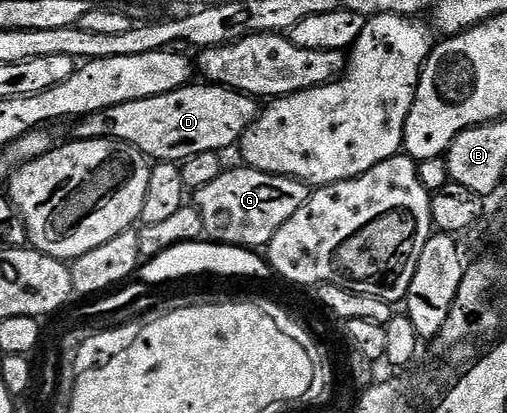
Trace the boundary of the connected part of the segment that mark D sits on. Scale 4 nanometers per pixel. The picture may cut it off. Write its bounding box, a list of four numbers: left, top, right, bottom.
[74,83,260,163]

